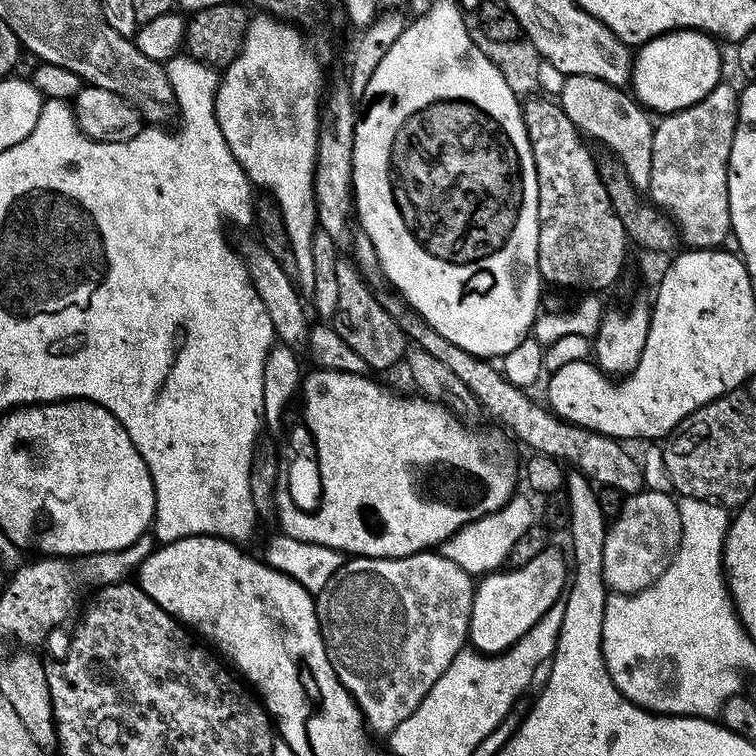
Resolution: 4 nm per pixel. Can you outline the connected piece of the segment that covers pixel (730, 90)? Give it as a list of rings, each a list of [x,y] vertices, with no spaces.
[[[721,82],[706,98],[665,115],[654,127],[654,155],[650,158],[650,182],[646,189],[656,208],[674,217],[689,249],[719,249],[732,231],[728,197],[730,146],[736,129],[737,85]]]

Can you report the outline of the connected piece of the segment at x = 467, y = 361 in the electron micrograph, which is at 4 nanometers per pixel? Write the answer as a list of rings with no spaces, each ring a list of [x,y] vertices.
[[[389,293],[380,296],[380,304],[390,314],[390,318],[398,322],[404,336],[417,349],[428,352],[458,375],[458,378],[473,392],[483,411],[504,424],[522,443],[532,448],[531,451],[554,457],[575,471],[583,473],[597,485],[610,486],[620,491],[621,495],[632,495],[645,489],[641,463],[624,451],[625,447],[619,441],[580,425],[571,425],[568,421],[559,419],[547,407],[538,406],[523,389],[514,386],[505,379],[497,367],[495,369],[490,365],[493,363],[470,355],[468,351],[462,350],[449,339],[443,338],[417,312],[404,303],[402,296]]]

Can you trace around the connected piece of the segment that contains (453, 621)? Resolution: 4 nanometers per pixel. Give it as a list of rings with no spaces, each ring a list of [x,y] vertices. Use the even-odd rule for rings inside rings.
[[[425,550],[416,552],[412,556],[403,556],[397,560],[379,560],[373,556],[358,556],[355,558],[345,559],[339,572],[324,586],[322,590],[314,596],[316,601],[316,617],[320,623],[320,633],[326,646],[326,654],[334,666],[334,674],[342,682],[342,686],[350,693],[356,705],[359,706],[361,715],[364,717],[365,725],[368,725],[376,732],[391,734],[403,720],[410,718],[414,710],[426,698],[426,694],[438,682],[438,678],[450,666],[450,662],[465,647],[468,640],[468,627],[472,617],[472,594],[474,591],[474,580],[469,573],[456,565],[450,558],[441,555],[436,550]]]

